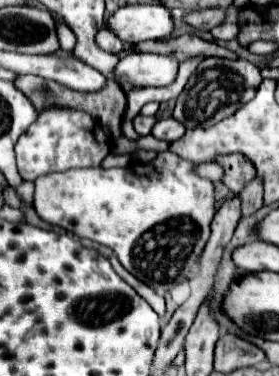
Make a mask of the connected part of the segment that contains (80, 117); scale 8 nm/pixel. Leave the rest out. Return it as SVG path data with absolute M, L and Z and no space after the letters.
M52 107L42 111L38 119L28 127L28 131L20 135L16 143L16 165L22 179L34 181L36 177L52 171L98 167L108 153L110 153L108 137L88 113Z

